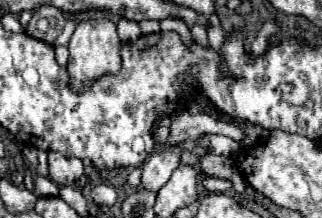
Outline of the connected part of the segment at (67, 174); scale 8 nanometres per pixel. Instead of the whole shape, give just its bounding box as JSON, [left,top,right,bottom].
[48,151,84,185]

